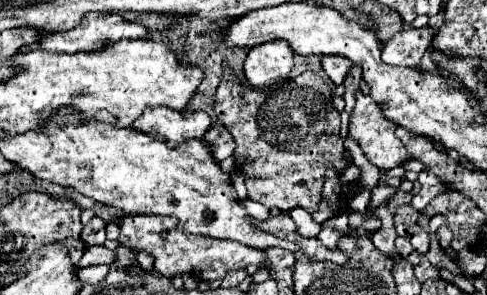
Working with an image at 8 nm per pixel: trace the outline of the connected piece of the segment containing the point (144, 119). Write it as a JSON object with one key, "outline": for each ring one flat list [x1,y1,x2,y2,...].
{"outline":[[154,107,144,111,144,115,132,127,144,133,160,135,172,143,184,143,190,139,202,139,210,129,210,117,204,111,186,111,186,115,182,115,180,111,168,107]]}

